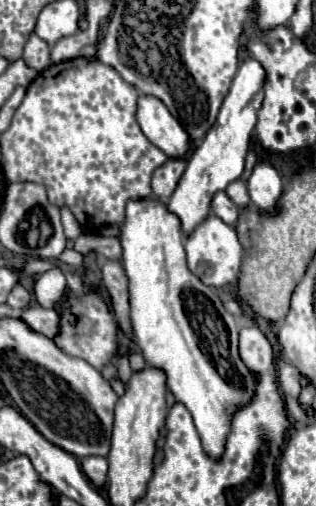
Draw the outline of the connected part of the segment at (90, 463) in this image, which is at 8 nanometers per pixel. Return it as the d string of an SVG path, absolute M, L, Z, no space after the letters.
M87 456L83 460L83 472L89 478L91 486L103 488L107 482L107 460L103 456Z

